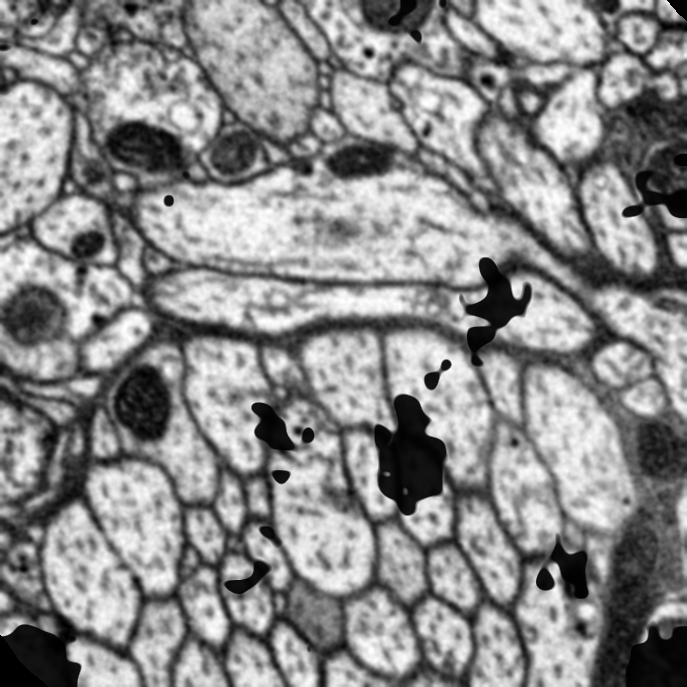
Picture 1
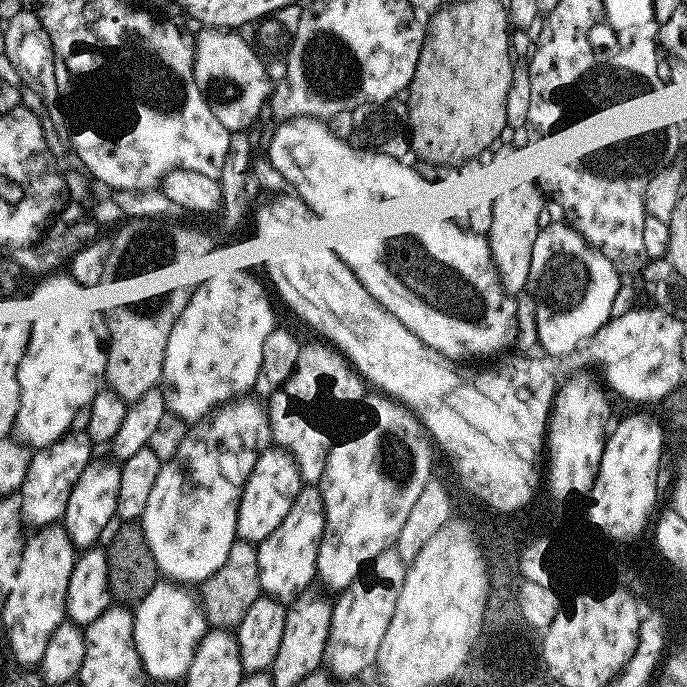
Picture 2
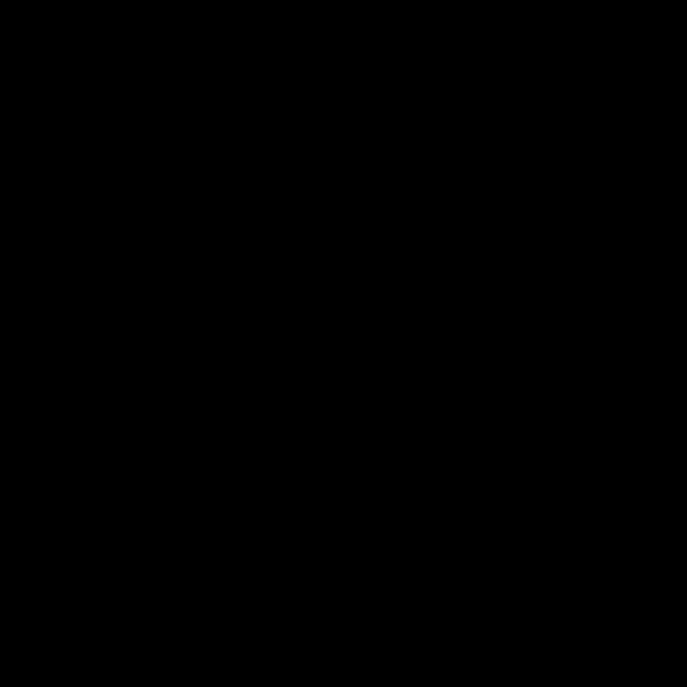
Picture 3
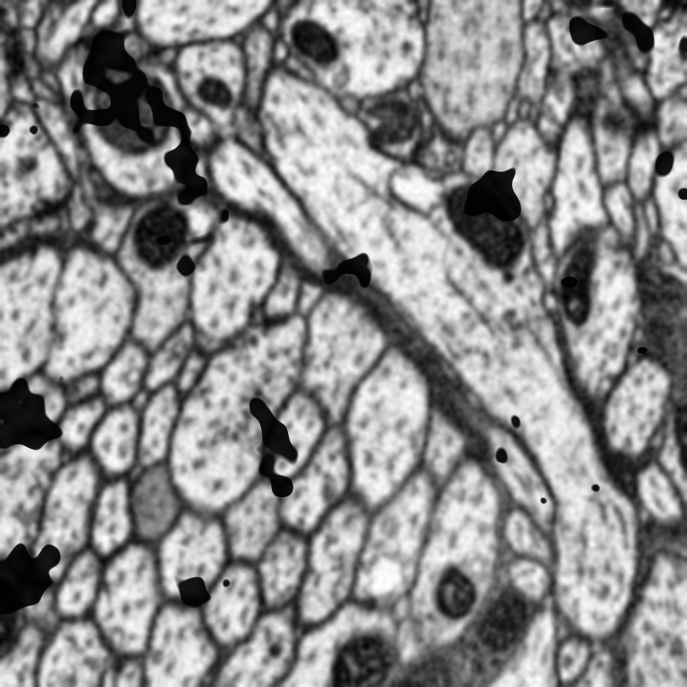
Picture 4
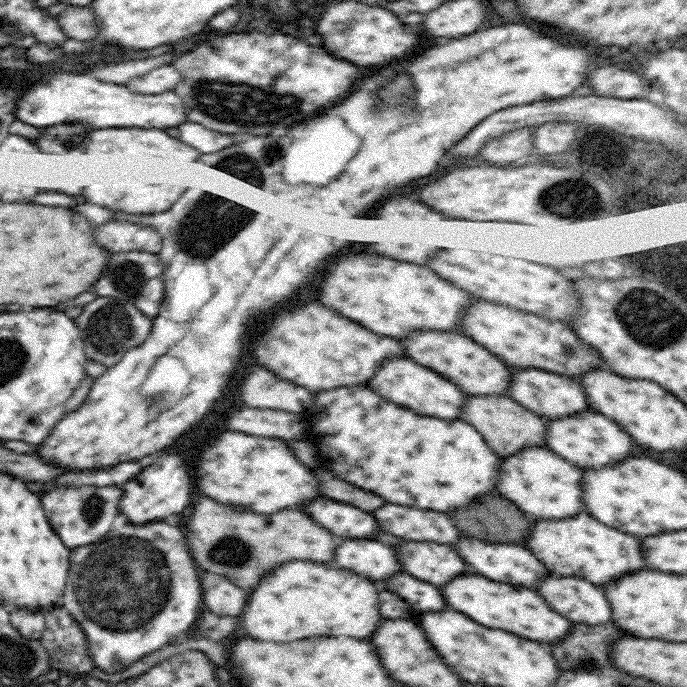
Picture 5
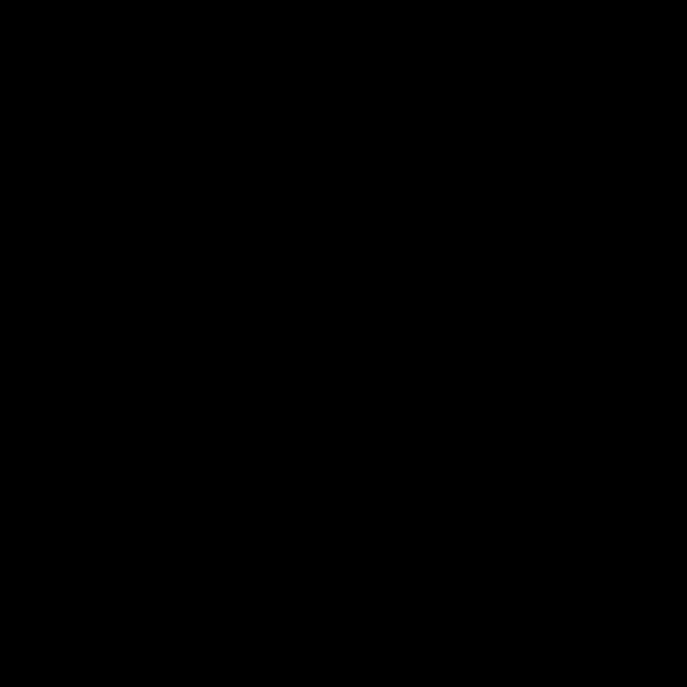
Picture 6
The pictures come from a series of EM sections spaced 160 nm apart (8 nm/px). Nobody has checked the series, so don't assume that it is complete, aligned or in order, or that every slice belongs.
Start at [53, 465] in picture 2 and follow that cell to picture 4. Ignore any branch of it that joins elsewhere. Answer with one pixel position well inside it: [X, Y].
[76, 428]

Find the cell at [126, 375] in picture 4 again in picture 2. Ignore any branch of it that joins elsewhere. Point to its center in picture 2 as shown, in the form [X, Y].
[110, 410]

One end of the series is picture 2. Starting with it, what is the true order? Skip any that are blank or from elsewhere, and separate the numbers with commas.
2, 1, 4, 5

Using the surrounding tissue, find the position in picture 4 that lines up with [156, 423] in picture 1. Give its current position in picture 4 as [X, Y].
[151, 276]

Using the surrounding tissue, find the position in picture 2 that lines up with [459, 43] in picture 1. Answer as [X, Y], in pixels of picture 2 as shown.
[633, 207]

